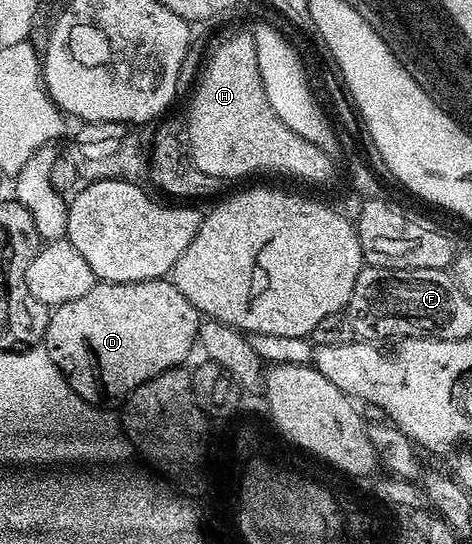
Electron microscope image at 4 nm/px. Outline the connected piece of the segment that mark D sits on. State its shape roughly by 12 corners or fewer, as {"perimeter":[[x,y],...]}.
{"perimeter":[[171,279],[97,280],[42,348],[91,405],[183,366],[202,315]]}

